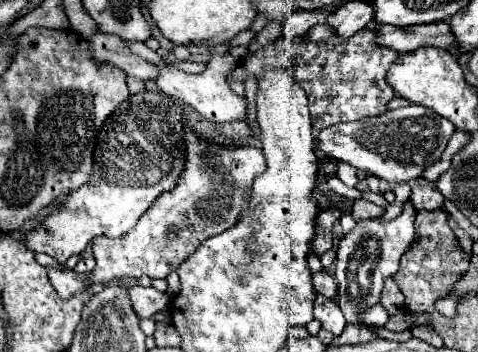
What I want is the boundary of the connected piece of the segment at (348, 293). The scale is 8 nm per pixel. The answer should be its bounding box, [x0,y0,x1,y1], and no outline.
[337,202,415,322]

